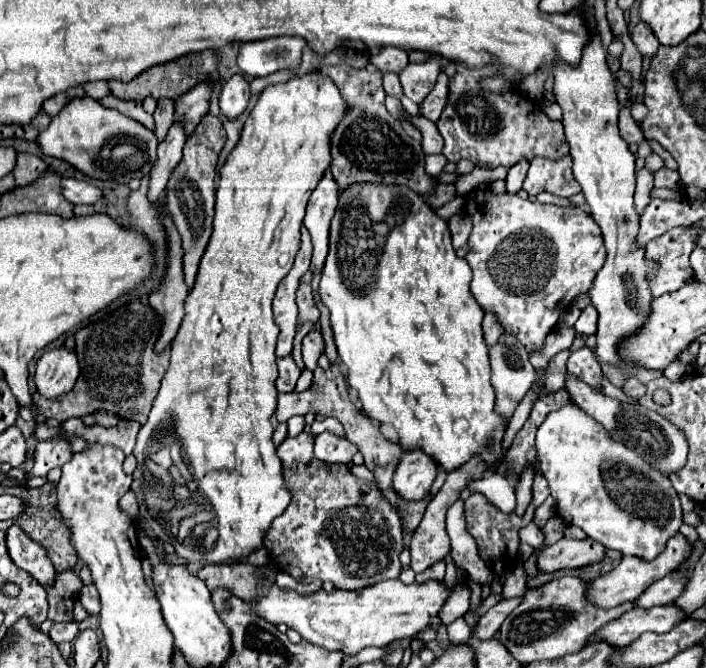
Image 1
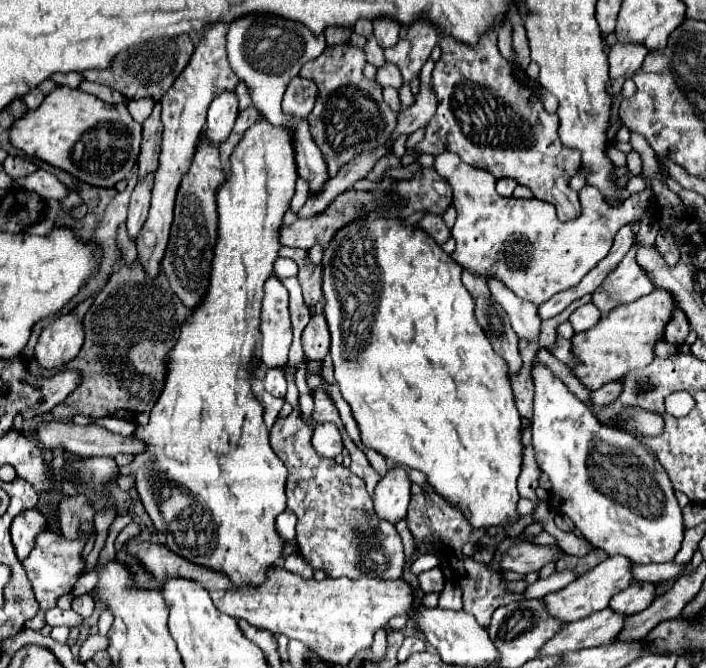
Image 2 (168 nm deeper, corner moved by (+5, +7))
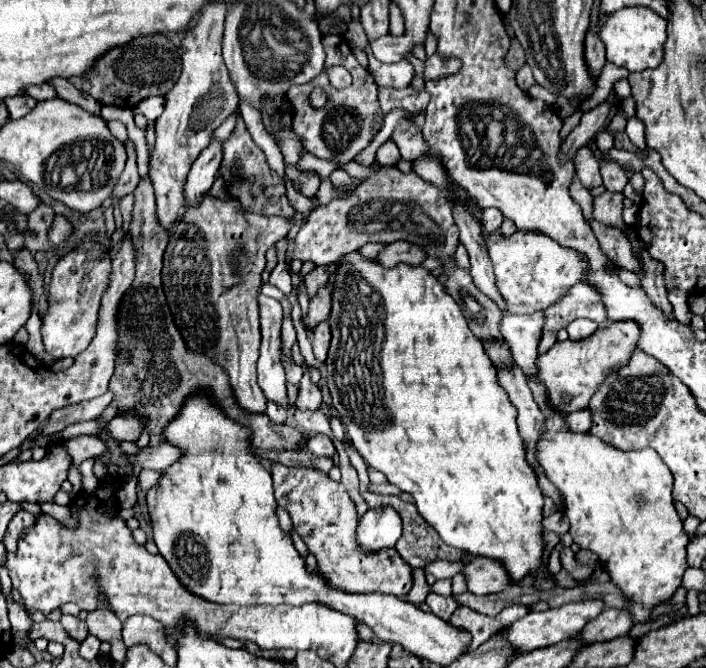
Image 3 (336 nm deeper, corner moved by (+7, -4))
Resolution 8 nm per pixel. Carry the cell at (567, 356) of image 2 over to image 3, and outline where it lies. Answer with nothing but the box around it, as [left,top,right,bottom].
[540,284,610,354]

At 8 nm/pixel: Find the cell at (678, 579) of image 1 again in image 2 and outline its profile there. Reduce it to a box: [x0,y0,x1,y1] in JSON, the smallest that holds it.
[608,581,656,617]

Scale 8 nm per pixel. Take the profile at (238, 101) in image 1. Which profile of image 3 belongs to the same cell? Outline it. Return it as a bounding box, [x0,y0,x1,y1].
[184,140,222,206]

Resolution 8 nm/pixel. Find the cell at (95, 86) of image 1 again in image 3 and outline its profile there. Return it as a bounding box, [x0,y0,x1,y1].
[28,84,56,100]

